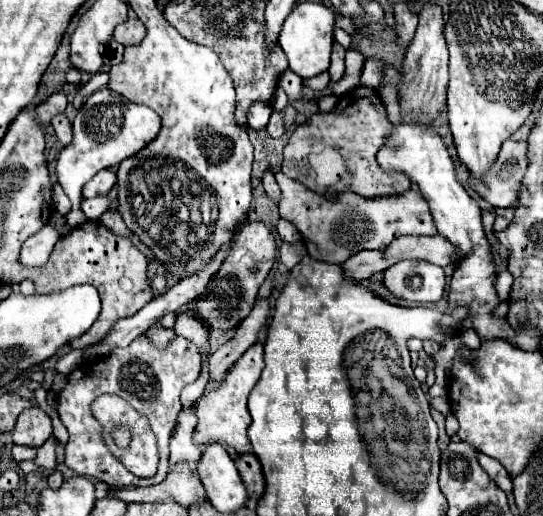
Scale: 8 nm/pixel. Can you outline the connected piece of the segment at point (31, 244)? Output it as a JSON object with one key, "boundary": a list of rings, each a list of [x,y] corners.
{"boundary":[[[53,223],[43,225],[35,235],[31,235],[21,249],[21,263],[27,267],[41,267],[47,263],[55,241],[61,237],[61,229]]]}

